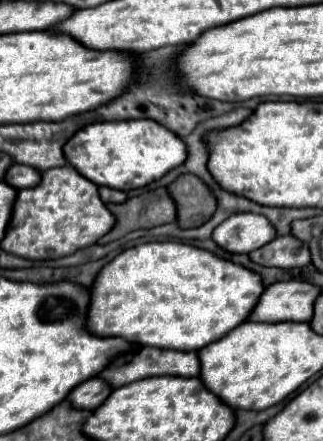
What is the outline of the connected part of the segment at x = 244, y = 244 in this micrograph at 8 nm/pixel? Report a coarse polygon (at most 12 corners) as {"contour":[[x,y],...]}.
{"contour":[[234,213],[212,239],[230,253],[250,253],[276,237],[256,213]]}

